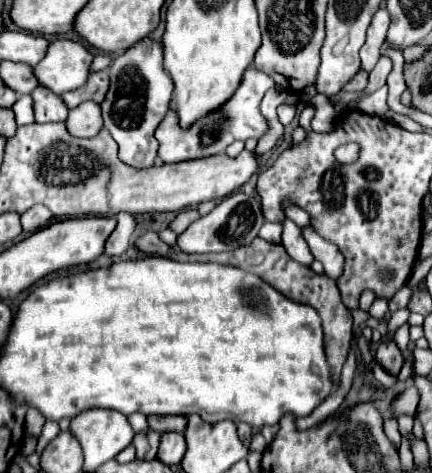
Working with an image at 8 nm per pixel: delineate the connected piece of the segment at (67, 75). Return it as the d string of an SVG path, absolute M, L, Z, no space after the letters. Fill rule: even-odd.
M54 41L48 45L44 59L32 67L38 85L62 95L86 83L92 55L80 41Z

